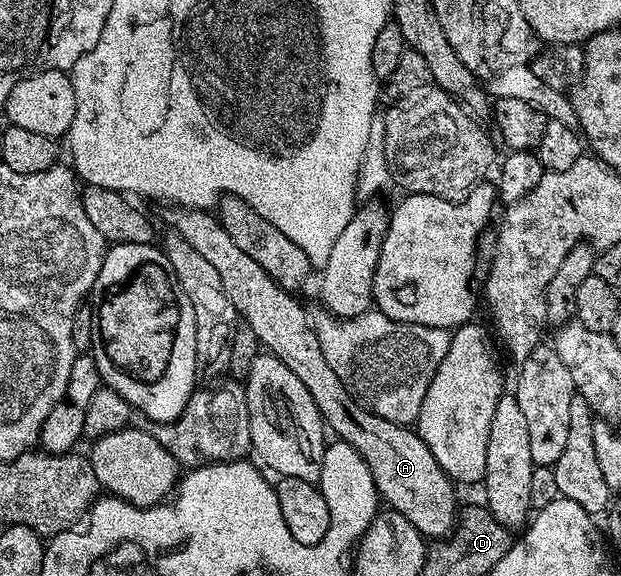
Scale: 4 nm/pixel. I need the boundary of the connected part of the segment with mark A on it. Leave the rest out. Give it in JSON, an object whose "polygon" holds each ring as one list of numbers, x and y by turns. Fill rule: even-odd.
{"polygon":[[175,206,169,207,167,211,168,213,164,216,165,222,168,223,167,227,182,238,186,238,186,242,190,242,190,246,194,246,194,250,198,250,198,254,202,254,202,258,207,258,210,261,210,266,214,266,214,271,217,272,218,279,222,282,222,290,226,290,230,302,234,302,237,317,243,323,248,324,257,334,258,342,271,355,277,356,288,367,290,374,296,375,298,382,302,382,302,386,306,386,306,390,310,390,310,398,314,398,314,406,318,406,320,418,330,429,331,435,337,440,345,440,350,446,354,446,354,450,358,450,358,454,362,454,362,462,366,462,366,466,370,466,376,495,380,497,381,501,391,511,402,514,402,518,406,518,406,522,414,525,425,538,451,536,458,524,457,485,452,477,442,470,442,466,438,466,432,448,426,446,419,431,403,424,395,424,386,418,378,418,378,414,363,408,350,395,346,386,342,386,338,374,334,374,330,362,326,362,326,354,322,354,322,346,316,337,313,321,310,316,308,320,303,306,292,297,295,295,278,282,274,282,274,278,270,278,270,274,266,274,266,270,262,270,262,266,258,266,258,262,254,262,254,258,250,258,250,254,245,254,234,243,230,234,226,234,219,219,211,211]]}

